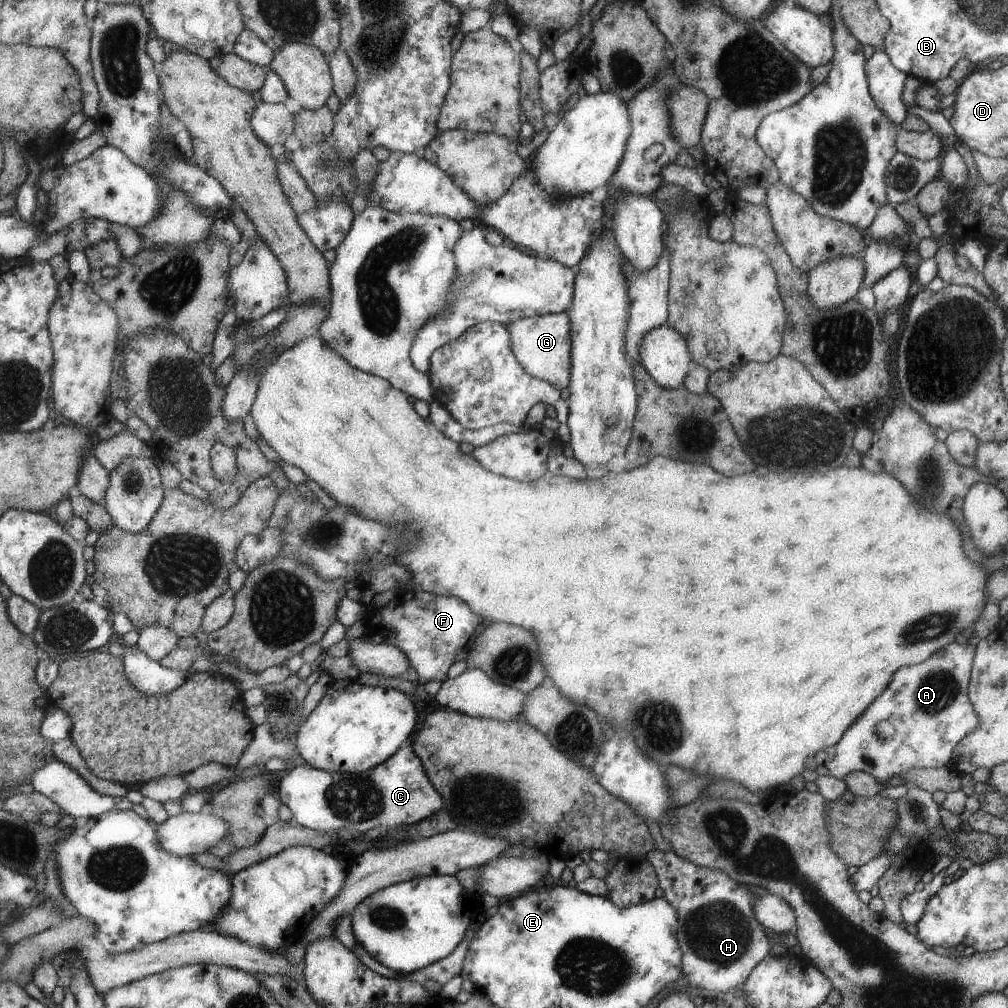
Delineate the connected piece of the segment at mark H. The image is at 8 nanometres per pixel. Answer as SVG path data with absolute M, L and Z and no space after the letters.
M671 850L665 852L650 851L643 858L653 866L658 887L662 890L662 899L668 901L677 914L676 940L681 956L683 982L690 987L700 987L709 992L727 992L733 987L744 984L745 980L765 959L771 944L763 932L764 926L753 916L753 904L756 897L737 884L725 872L691 864Z

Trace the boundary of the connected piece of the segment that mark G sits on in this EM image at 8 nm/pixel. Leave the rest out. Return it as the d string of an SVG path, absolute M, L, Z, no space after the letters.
M564 312L513 320L507 325L512 353L525 372L557 390L568 388L571 379L572 322Z

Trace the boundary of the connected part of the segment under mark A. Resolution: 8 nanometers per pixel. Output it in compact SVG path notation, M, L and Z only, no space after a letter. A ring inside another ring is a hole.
M957 640L948 644L940 651L919 664L905 666L888 684L884 692L877 696L877 704L848 728L841 740L828 748L821 748L813 758L818 776L831 776L843 781L850 772L865 772L879 782L885 784L887 780L909 768L937 769L949 767L955 757L956 744L965 736L980 726L980 717L973 709L972 702L967 700L967 680L971 680L972 660L975 649L971 644L959 644ZM879 722L889 722L893 726L893 734L879 736L875 726Z

